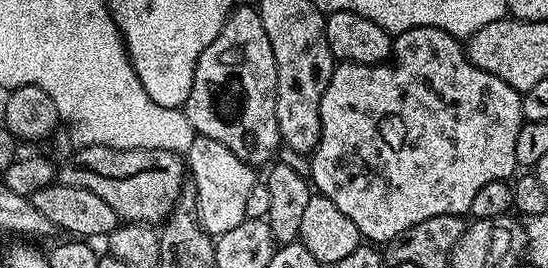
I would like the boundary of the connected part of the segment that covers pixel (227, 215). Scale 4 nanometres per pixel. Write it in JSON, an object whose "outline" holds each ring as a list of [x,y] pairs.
{"outline":[[[198,135],[193,139],[193,147],[189,147],[185,154],[185,165],[195,186],[195,210],[205,232],[210,233],[212,238],[220,237],[225,235],[225,231],[233,231],[233,227],[248,220],[245,202],[257,183],[256,170],[252,166],[237,159],[237,155],[233,155],[229,147],[217,143],[217,139]]]}

